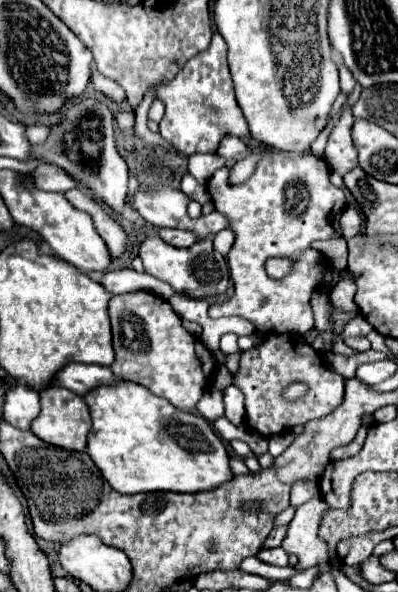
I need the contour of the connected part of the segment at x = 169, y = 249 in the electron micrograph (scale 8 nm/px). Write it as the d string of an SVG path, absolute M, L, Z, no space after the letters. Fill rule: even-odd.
M158 234L148 236L142 240L140 248L138 248L138 256L144 264L144 270L150 276L156 276L164 282L168 282L176 292L186 292L194 298L206 298L206 296L216 296L216 292L224 292L228 286L228 266L226 266L226 258L214 250L212 246L214 234L208 234L206 240L196 242L190 248L174 248L170 244L166 244Z

